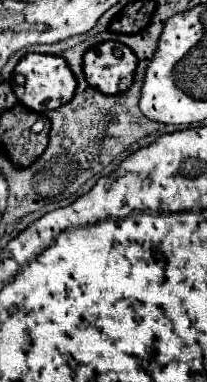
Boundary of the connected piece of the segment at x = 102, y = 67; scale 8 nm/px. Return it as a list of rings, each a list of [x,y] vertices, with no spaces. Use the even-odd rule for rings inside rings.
[[[101,42],[83,56],[83,74],[91,88],[103,94],[125,92],[131,86],[137,58],[121,42]]]

